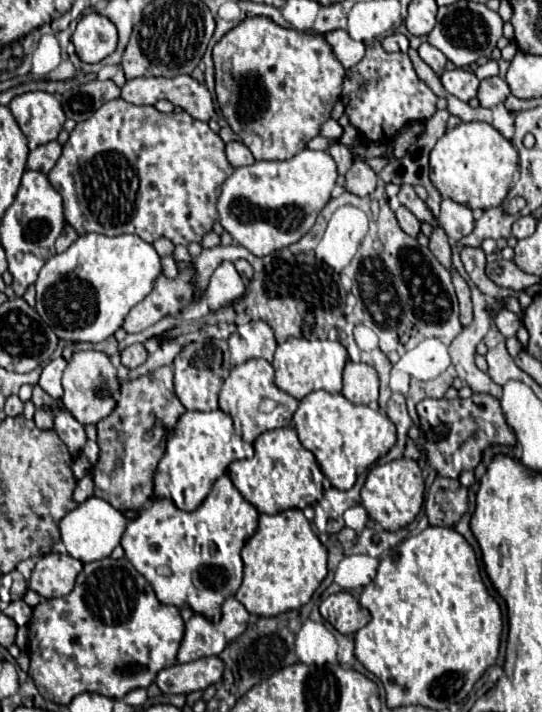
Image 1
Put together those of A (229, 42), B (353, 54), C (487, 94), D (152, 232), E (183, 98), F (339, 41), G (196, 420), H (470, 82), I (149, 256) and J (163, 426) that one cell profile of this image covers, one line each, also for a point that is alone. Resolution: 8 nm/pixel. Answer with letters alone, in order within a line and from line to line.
A
B F
C
D
E
G
H
I
J

